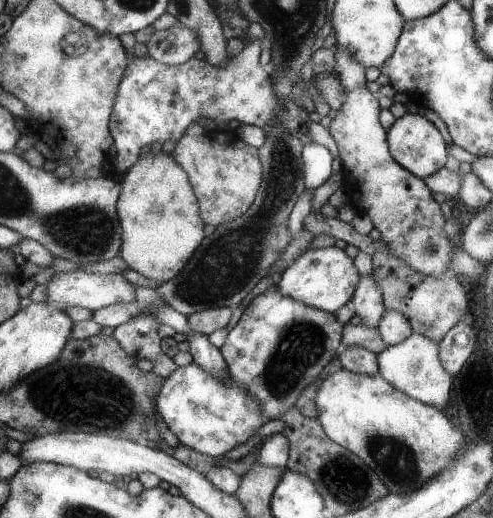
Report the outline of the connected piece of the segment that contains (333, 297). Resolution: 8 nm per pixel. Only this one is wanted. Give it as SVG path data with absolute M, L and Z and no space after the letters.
M329 246L302 252L302 255L284 269L276 283L283 296L332 314L352 297L359 275L353 259L344 250Z

